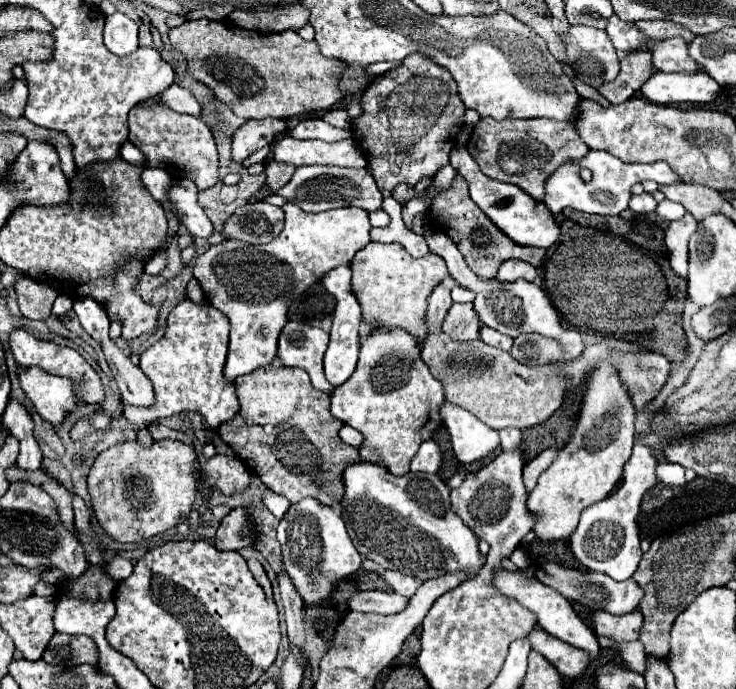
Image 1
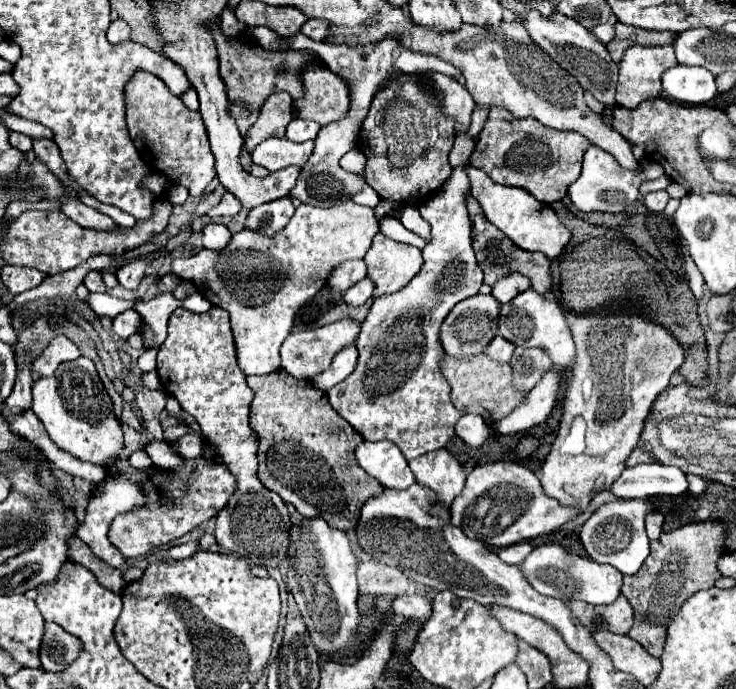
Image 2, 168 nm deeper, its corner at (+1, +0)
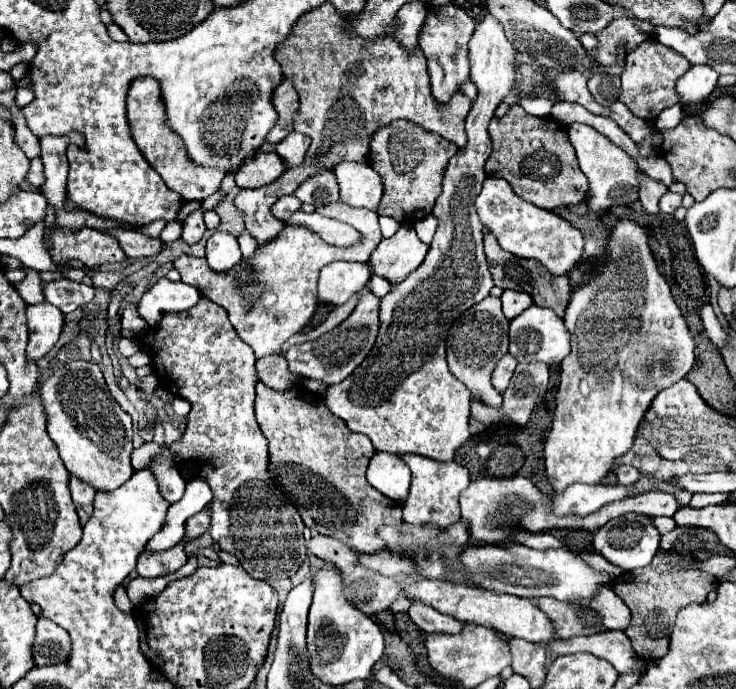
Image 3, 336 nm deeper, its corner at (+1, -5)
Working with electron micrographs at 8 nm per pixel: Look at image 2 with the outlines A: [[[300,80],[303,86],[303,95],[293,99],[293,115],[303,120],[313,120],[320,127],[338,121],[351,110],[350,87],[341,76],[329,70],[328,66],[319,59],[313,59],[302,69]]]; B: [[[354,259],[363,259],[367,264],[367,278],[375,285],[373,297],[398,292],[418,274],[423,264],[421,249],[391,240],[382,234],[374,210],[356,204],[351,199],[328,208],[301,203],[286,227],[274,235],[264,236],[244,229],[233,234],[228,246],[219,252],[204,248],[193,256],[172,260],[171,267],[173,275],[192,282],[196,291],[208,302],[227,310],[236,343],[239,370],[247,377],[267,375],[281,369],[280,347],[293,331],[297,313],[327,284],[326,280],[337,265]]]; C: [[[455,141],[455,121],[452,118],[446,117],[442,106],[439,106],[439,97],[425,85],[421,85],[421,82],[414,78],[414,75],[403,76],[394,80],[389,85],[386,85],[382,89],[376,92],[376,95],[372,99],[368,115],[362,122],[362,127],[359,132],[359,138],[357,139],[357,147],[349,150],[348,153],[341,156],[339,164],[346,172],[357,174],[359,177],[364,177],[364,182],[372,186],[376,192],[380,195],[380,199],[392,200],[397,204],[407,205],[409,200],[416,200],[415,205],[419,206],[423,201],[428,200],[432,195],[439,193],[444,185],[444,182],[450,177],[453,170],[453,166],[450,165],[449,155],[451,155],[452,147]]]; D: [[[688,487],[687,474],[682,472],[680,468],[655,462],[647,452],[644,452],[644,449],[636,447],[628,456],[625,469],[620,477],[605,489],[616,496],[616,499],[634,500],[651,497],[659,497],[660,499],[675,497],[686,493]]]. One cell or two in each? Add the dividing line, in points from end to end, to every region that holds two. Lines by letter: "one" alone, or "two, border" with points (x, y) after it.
A: one
B: two, border (379, 231), (373, 236), (363, 258)
C: two, border (356, 147), (366, 159), (364, 176)
D: two, border (652, 462), (642, 462), (625, 467)

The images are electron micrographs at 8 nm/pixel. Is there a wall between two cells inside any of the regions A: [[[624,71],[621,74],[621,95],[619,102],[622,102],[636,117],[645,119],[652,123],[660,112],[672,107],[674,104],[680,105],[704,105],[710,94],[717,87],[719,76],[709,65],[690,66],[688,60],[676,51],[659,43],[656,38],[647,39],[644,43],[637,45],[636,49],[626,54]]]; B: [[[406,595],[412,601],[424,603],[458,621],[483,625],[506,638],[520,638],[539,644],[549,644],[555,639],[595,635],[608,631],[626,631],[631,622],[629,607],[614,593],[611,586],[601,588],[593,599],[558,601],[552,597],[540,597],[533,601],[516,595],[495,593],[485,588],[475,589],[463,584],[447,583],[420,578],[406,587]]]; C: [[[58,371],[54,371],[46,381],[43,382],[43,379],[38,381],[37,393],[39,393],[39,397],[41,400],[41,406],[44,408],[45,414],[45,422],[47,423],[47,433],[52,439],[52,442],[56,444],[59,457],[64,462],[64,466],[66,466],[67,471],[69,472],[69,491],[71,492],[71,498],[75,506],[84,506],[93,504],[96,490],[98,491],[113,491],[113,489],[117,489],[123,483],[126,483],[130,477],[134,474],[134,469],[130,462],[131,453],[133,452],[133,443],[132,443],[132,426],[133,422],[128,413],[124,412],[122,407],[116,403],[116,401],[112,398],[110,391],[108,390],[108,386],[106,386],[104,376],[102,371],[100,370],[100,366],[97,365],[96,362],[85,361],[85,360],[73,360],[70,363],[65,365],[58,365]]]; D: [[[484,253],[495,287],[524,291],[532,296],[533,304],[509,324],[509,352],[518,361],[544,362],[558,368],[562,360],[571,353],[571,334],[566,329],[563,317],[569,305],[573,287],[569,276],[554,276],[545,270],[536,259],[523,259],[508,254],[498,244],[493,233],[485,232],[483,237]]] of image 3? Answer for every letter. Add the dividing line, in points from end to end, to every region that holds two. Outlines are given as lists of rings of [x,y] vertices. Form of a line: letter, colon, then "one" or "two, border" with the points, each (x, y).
A: two, border (691, 66), (674, 83), (678, 103)
B: two, border (536, 601), (536, 605), (549, 618), (557, 637)
C: two, border (69, 474), (75, 474), (96, 489)
D: two, border (533, 304), (547, 306), (562, 318)

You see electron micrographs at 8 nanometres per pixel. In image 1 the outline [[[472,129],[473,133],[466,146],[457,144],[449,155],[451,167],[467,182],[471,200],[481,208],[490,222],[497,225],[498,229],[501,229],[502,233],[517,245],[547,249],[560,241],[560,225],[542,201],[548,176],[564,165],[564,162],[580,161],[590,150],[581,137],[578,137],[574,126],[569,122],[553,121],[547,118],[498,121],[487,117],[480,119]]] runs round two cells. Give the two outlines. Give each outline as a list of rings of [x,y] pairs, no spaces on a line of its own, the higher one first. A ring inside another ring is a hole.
[[[482,118],[472,127],[473,133],[466,143],[469,154],[488,178],[519,186],[537,201],[543,201],[544,185],[548,176],[567,161],[580,161],[589,146],[578,137],[569,122],[547,118],[505,119]]]
[[[457,144],[449,155],[452,168],[458,172],[468,185],[470,198],[475,202],[490,222],[498,226],[502,233],[517,245],[533,246],[538,249],[547,249],[560,241],[560,225],[557,224],[554,214],[551,213],[542,201],[534,200],[519,186],[511,183],[499,182],[490,179],[479,169],[475,158],[469,154],[466,146]]]

